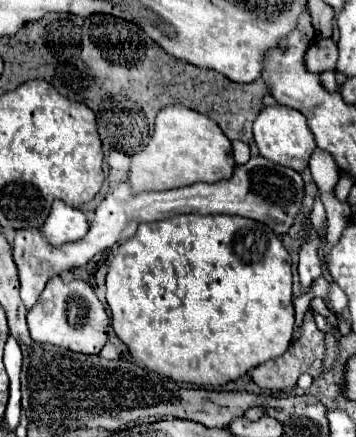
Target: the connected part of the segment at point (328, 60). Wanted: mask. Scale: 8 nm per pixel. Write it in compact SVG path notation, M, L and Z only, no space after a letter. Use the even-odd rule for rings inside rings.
M321 38L309 44L305 52L305 68L309 72L321 74L325 70L335 70L337 62L337 46L333 38Z

